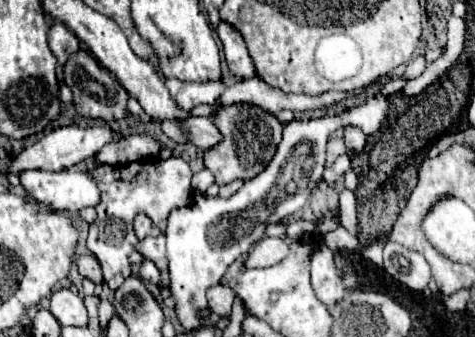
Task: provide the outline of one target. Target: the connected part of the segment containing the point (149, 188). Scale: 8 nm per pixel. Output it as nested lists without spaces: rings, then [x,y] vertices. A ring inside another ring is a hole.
[[[173,156],[169,160],[147,160],[147,162],[131,162],[125,166],[97,166],[93,172],[93,180],[99,184],[103,198],[97,206],[97,220],[91,224],[91,232],[87,238],[89,250],[97,256],[101,270],[103,270],[103,282],[109,284],[109,288],[117,288],[115,280],[123,278],[123,268],[127,264],[127,256],[137,250],[143,258],[151,260],[159,272],[161,272],[161,286],[169,286],[169,272],[167,272],[167,256],[165,256],[165,226],[167,226],[167,214],[175,210],[175,206],[187,206],[191,202],[191,168],[185,160]],[[135,214],[147,214],[155,226],[161,230],[159,236],[147,236],[145,240],[137,240],[133,232],[133,218]]]

